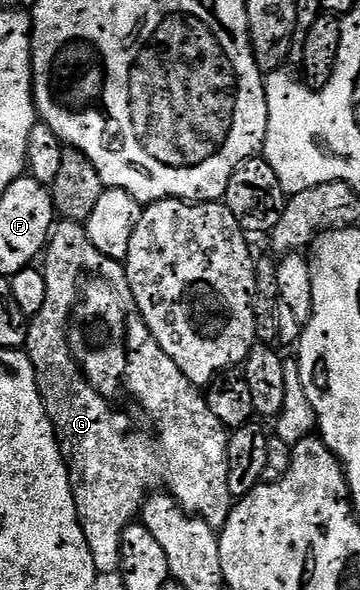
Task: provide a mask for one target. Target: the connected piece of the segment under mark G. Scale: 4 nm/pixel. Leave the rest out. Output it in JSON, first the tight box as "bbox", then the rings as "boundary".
{"bbox":[25,219,233,573],"boundary":[[[60,219],[52,228],[51,239],[47,241],[47,247],[42,253],[41,271],[45,278],[45,303],[41,306],[41,310],[37,310],[35,316],[30,317],[25,351],[35,371],[43,405],[49,414],[52,426],[55,427],[59,448],[63,451],[63,460],[67,464],[67,473],[71,479],[81,530],[85,534],[85,542],[89,542],[96,573],[113,572],[118,569],[119,544],[123,541],[123,531],[142,513],[144,502],[156,490],[166,490],[185,511],[198,516],[209,527],[216,530],[223,529],[233,507],[227,461],[229,429],[221,423],[217,414],[213,414],[213,410],[209,410],[206,395],[197,385],[189,382],[189,378],[185,378],[185,374],[177,370],[177,362],[173,362],[173,358],[169,358],[169,354],[161,350],[157,338],[153,338],[142,316],[135,314],[127,321],[125,388],[143,403],[144,410],[151,415],[151,420],[159,431],[156,440],[143,432],[130,432],[127,429],[126,418],[111,409],[112,401],[87,381],[86,376],[79,371],[79,363],[71,354],[69,325],[73,320],[77,289],[81,281],[88,274],[98,273],[102,279],[111,284],[123,286],[127,282],[126,267],[120,261],[110,260],[108,256],[101,254],[101,250],[97,250],[91,239],[87,237],[87,229],[83,224]]]}

